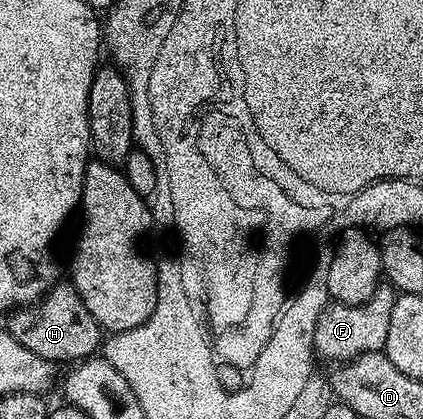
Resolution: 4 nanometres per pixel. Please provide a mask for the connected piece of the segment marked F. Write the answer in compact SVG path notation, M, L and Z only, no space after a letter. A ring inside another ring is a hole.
M382 285L370 297L368 303L361 307L351 307L341 303L329 302L318 317L318 325L314 325L314 345L312 350L317 360L325 359L331 365L351 363L359 355L371 351L383 351L386 345L386 332L390 330L390 312L394 309L397 290L391 285Z

